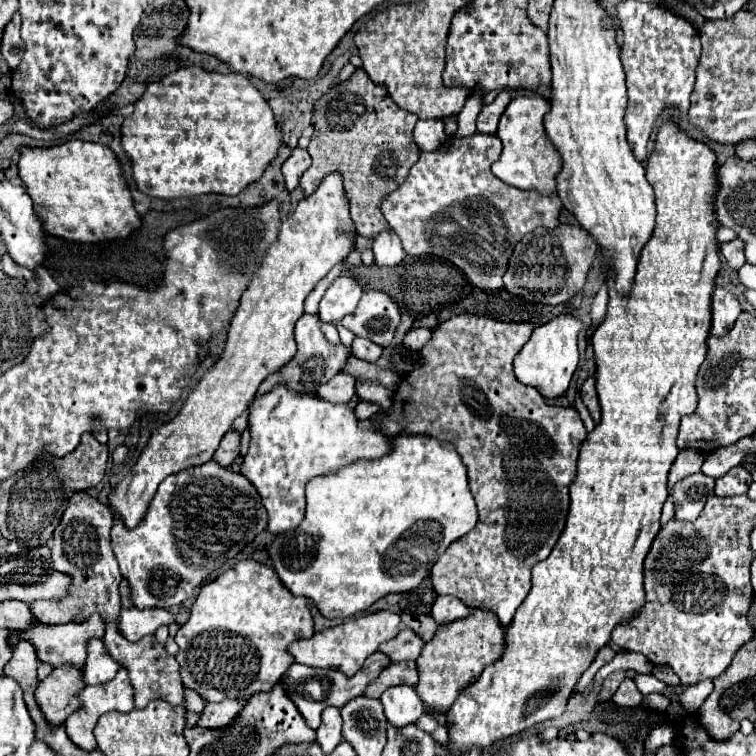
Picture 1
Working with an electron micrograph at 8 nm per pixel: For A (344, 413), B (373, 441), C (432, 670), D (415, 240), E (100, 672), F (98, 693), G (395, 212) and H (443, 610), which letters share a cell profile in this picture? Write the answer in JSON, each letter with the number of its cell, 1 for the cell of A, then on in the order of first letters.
{"A":1,"B":1,"C":2,"D":3,"E":4,"F":5,"G":3,"H":6}

